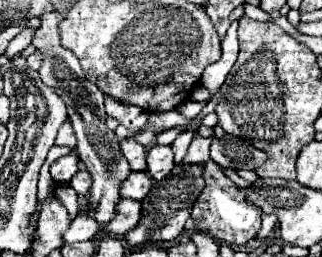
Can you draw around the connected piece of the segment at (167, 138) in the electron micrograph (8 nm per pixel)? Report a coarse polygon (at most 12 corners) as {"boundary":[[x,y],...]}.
{"boundary":[[179,128],[155,136],[145,152],[149,152],[157,144],[173,144]]}

